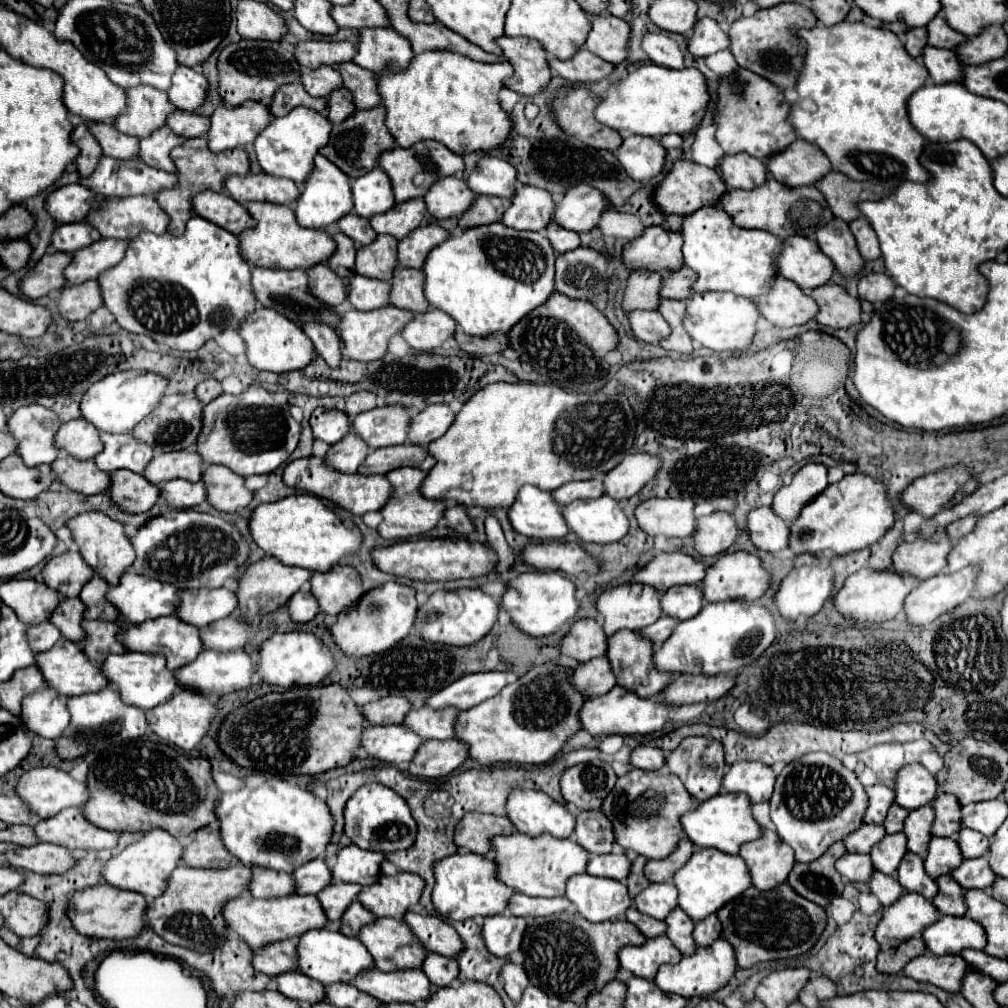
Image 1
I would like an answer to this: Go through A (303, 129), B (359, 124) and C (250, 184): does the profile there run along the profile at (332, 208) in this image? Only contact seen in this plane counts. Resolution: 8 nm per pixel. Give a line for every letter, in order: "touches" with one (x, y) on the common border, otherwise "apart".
A: touches (312, 169)
B: touches (336, 166)
C: touches (298, 195)

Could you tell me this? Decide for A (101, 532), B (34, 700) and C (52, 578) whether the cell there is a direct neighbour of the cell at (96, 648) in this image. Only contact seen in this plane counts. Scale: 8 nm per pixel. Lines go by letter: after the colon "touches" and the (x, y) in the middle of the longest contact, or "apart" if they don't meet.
A: apart
B: apart
C: apart

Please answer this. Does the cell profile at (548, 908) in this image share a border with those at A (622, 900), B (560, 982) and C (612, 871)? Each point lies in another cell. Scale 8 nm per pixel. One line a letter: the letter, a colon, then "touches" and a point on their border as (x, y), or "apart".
A: touches (570, 901)
B: touches (550, 914)
C: apart

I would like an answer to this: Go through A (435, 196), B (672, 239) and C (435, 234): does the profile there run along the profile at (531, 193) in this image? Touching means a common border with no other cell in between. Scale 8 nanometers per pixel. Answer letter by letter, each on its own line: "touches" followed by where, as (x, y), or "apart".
A: apart
B: apart
C: apart

